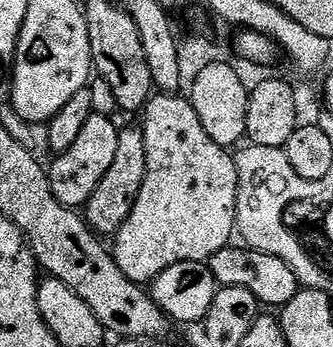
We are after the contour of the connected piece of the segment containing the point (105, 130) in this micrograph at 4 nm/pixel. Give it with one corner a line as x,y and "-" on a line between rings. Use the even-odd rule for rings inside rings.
92,113
87,124
83,125
83,130
75,139
75,144
66,151
58,153
53,159
53,167
48,167
49,187
59,200
59,204
70,208
84,207
89,201
89,197
99,188
103,176
107,176
107,168
115,160
115,148
119,148
119,126
113,123
112,117
104,114

